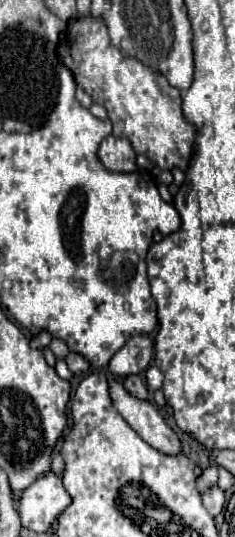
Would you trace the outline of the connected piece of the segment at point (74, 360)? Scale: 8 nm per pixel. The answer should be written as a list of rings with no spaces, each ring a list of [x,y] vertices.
[[[68,354],[66,356],[66,364],[68,364],[68,368],[74,372],[74,374],[84,374],[84,372],[88,372],[88,362],[80,356],[80,354]]]

